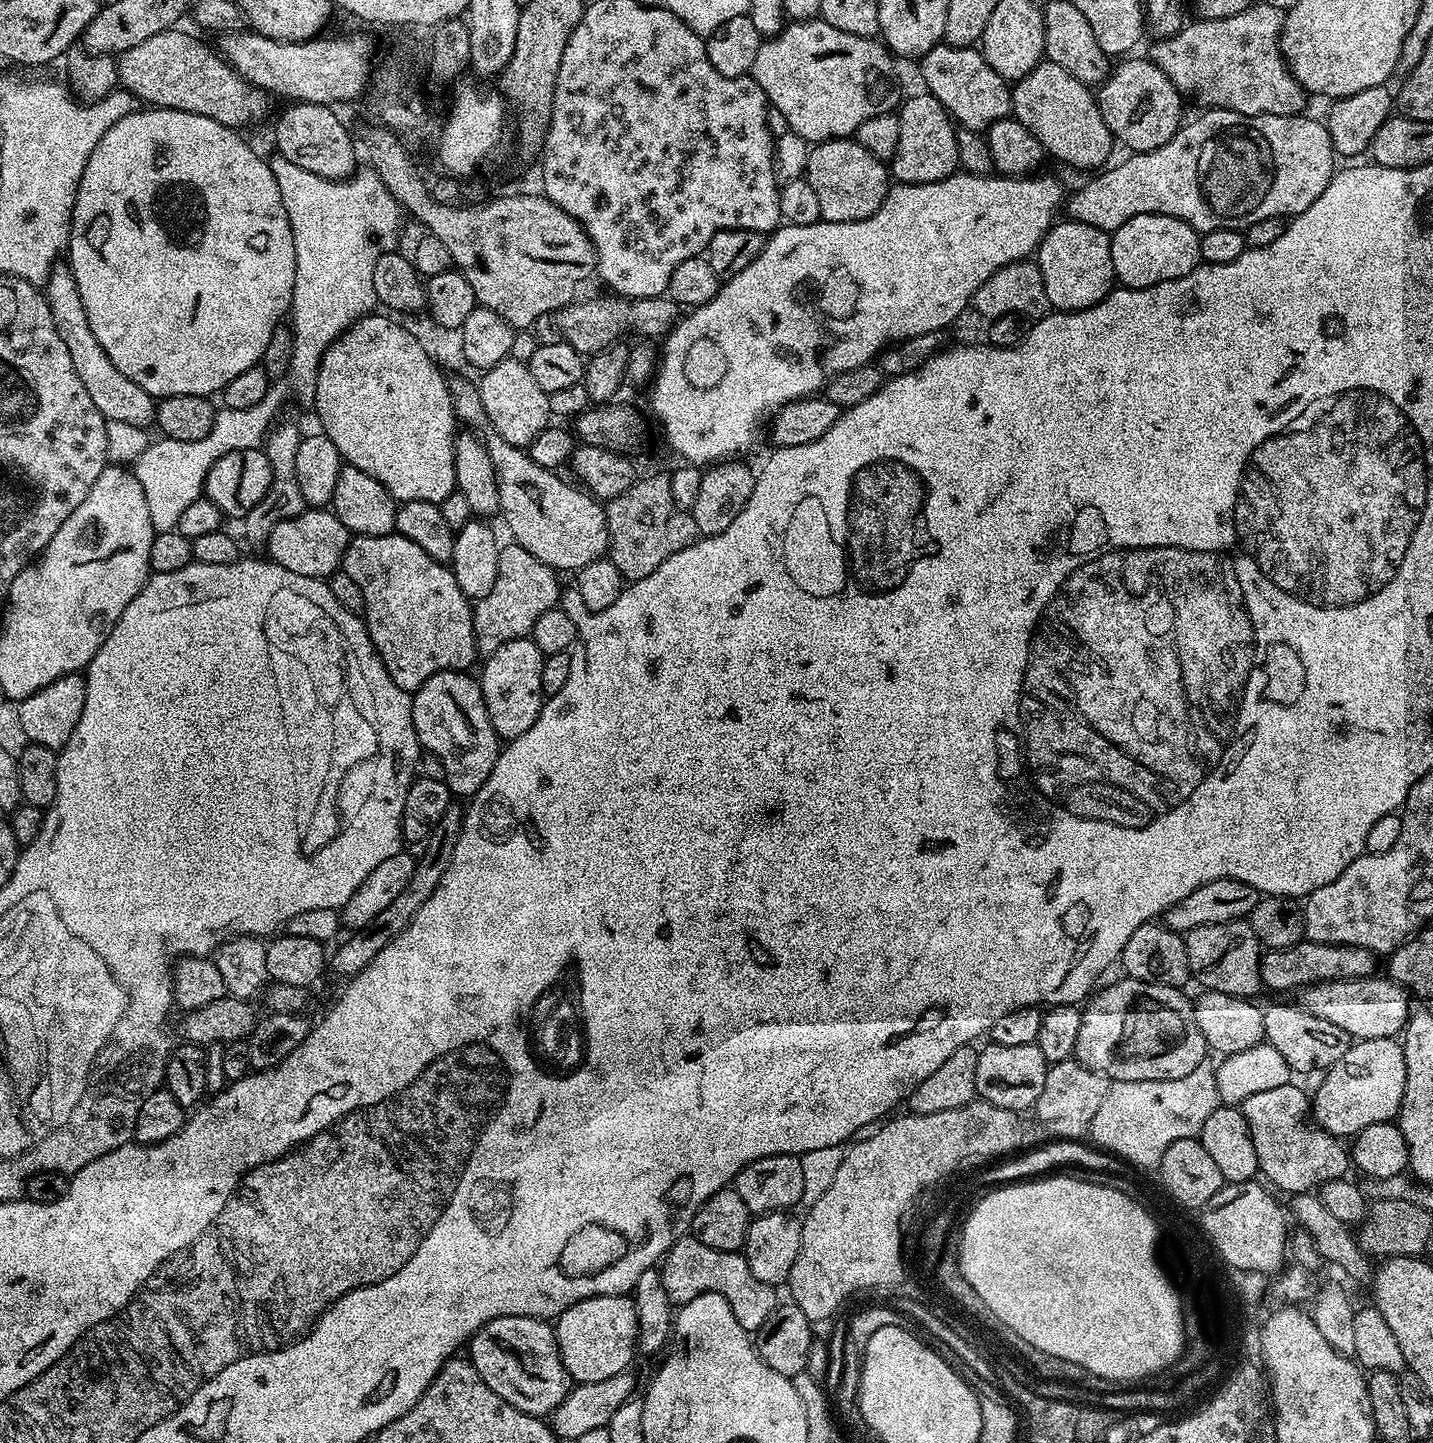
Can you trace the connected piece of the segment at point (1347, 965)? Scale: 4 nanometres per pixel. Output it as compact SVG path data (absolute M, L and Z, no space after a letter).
M1307 938L1289 948L1269 948L1260 957L1260 982L1272 992L1292 992L1323 980L1357 980L1377 971L1377 953L1345 944L1315 944Z

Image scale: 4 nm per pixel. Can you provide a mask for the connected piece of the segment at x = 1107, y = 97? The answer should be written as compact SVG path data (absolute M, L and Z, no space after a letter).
M1132 58L1121 59L1117 63L1121 64L1117 68L1115 65L1099 85L1095 93L1098 110L1102 110L1102 122L1106 122L1117 145L1125 144L1129 153L1158 150L1158 146L1166 146L1166 142L1170 142L1180 129L1182 94L1151 59L1128 59Z

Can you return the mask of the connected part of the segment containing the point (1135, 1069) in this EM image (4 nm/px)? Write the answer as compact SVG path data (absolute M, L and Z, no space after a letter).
M1127 978L1119 979L1106 985L1104 989L1101 987L1083 1005L1074 1059L1082 1066L1108 1077L1109 1081L1146 1082L1186 1078L1190 1070L1198 1070L1198 1066L1205 1063L1207 1056L1204 1055L1209 1055L1210 1049L1194 1018L1193 1001L1187 1000L1183 996L1185 993L1178 988Z

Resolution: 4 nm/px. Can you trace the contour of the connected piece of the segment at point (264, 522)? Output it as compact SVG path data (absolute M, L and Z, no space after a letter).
M273 423L272 427L268 429L268 435L262 445L266 458L270 458L270 470L272 471L270 488L266 490L262 502L258 502L258 506L251 508L242 517L244 536L252 544L263 545L267 541L270 530L274 530L274 526L278 522L286 522L306 510L302 490L298 490L298 478L294 470L294 462L298 459L298 446L302 439L302 431L300 432L300 428L296 424L280 423Z

